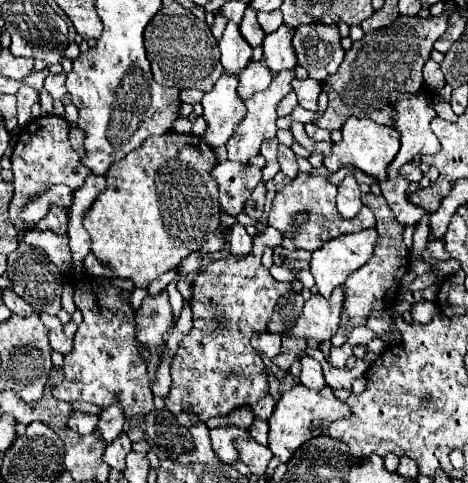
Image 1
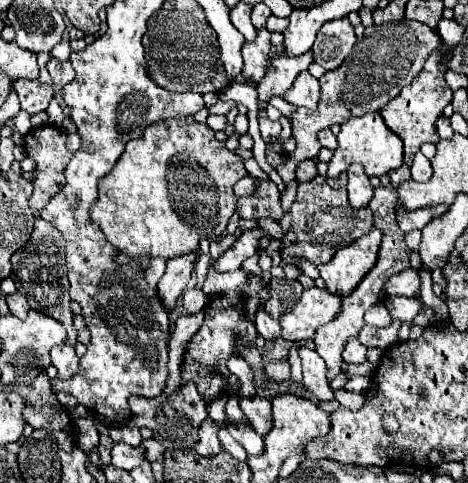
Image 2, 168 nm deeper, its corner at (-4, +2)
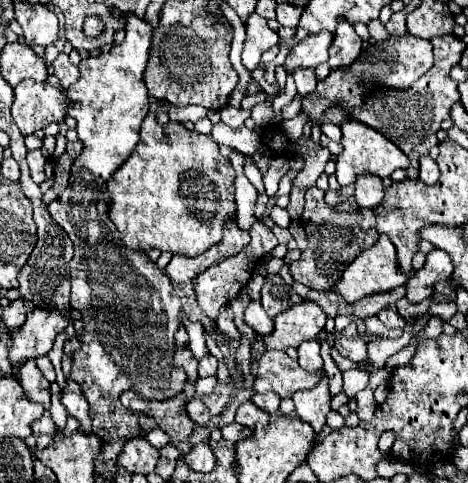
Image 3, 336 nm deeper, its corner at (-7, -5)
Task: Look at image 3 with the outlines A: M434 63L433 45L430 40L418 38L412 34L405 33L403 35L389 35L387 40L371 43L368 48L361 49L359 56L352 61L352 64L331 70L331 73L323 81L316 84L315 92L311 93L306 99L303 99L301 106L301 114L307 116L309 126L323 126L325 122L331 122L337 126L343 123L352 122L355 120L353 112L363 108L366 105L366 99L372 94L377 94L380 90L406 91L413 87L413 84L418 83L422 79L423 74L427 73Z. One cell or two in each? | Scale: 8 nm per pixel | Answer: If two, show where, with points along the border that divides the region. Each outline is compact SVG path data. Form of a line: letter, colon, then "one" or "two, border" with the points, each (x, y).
A: one

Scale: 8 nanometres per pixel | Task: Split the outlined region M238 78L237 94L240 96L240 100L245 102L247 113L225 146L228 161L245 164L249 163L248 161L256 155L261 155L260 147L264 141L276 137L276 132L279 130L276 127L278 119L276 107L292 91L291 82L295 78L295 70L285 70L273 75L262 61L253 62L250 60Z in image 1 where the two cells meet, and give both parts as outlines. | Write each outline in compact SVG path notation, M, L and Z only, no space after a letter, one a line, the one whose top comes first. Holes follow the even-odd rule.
M250 60L250 63L245 66L238 78L237 94L240 96L240 100L245 102L258 94L259 91L268 88L270 82L272 82L273 73L269 71L262 61L253 62Z
M285 70L281 73L273 75L272 82L267 89L259 91L258 94L252 96L251 99L245 101L247 113L244 119L241 120L235 133L226 143L228 161L249 163L250 159L256 155L261 155L260 147L267 139L274 139L276 132L279 130L276 127L278 115L276 115L276 107L284 99L288 93L292 91L291 82L295 78L295 70Z

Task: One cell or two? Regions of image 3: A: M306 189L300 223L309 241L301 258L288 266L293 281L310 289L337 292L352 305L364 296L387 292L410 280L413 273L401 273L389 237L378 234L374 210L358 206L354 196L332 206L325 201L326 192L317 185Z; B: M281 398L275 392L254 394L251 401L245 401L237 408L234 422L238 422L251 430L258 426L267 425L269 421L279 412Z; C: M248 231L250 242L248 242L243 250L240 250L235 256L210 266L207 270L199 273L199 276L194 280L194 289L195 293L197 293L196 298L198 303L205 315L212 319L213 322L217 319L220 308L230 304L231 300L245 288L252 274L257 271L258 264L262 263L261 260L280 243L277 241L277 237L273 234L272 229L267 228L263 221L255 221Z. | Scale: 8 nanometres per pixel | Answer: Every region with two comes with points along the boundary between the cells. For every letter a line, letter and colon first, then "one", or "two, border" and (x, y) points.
A: two, border (380, 235), (344, 268), (332, 289)
B: two, border (250, 401), (261, 408), (272, 416)
C: one

